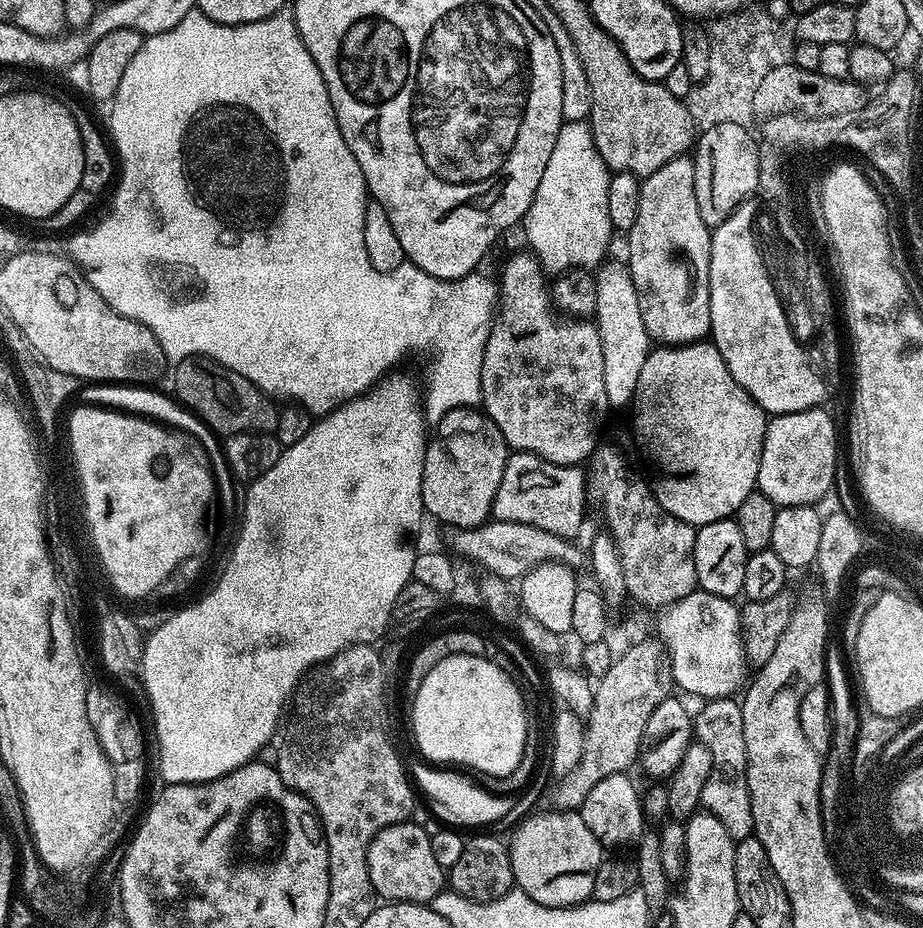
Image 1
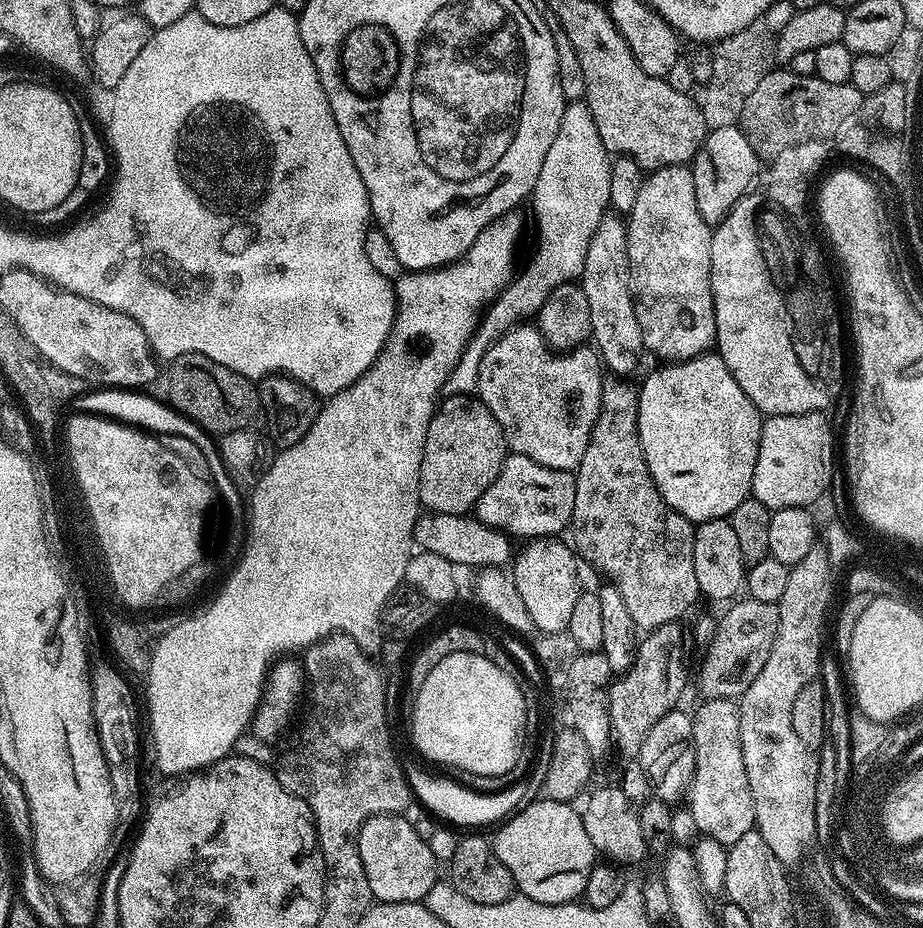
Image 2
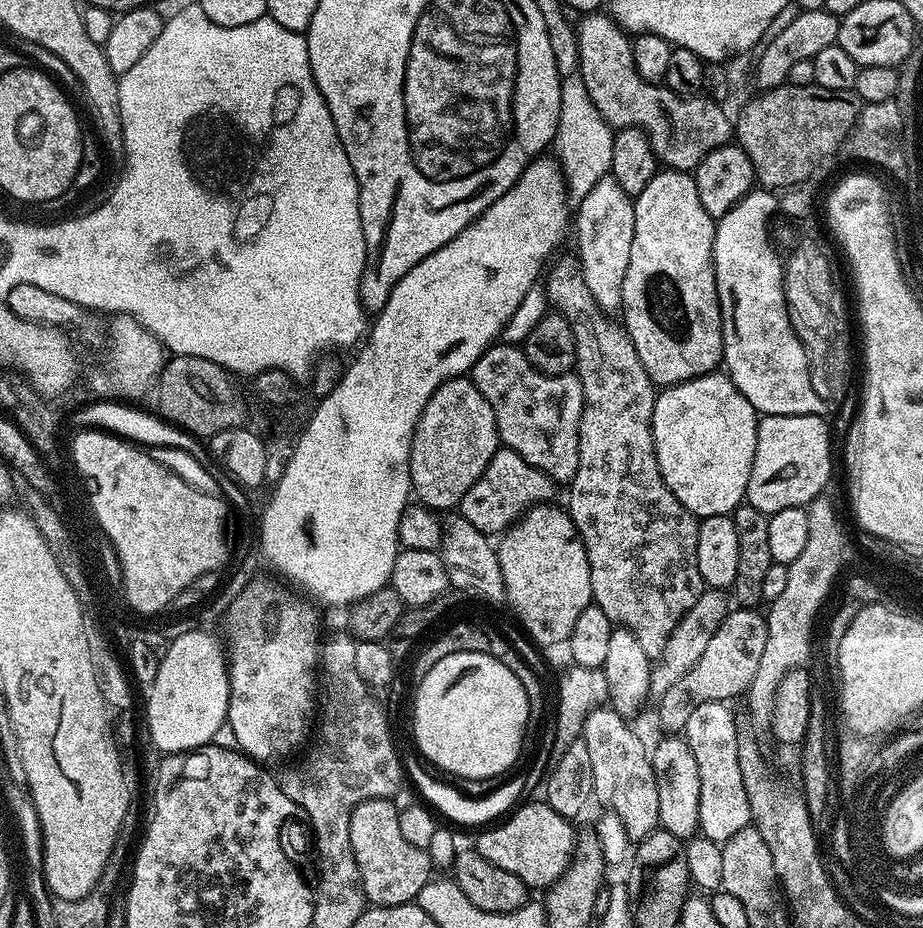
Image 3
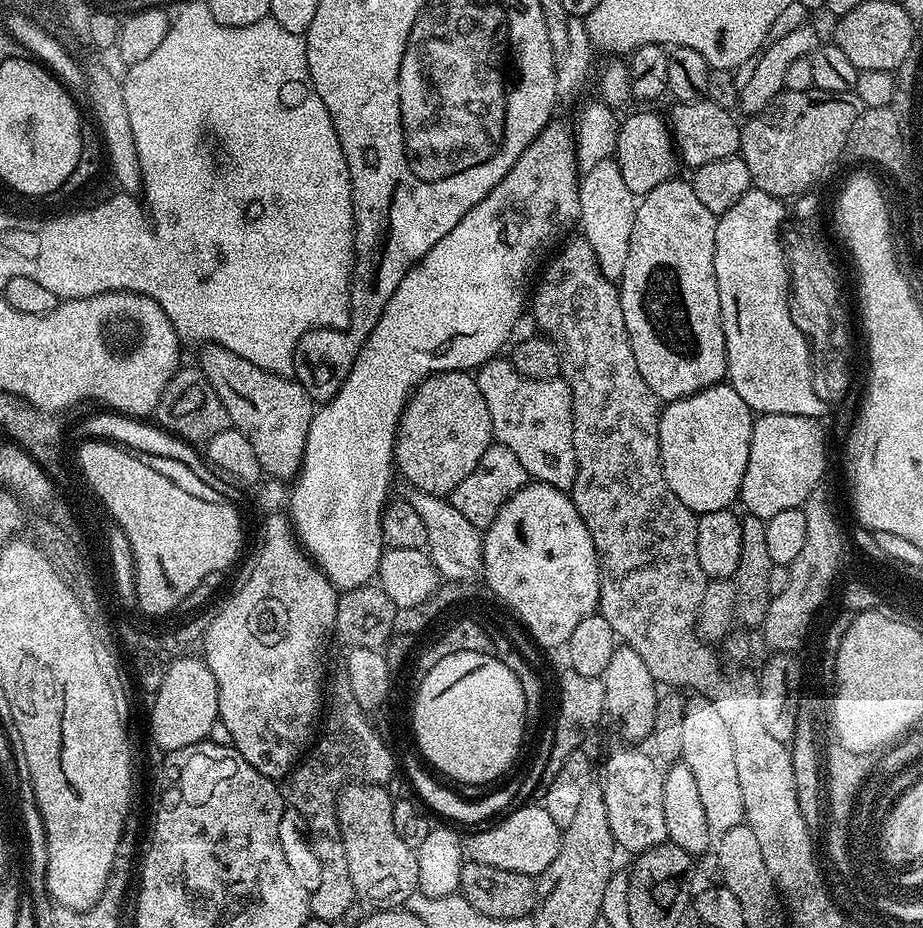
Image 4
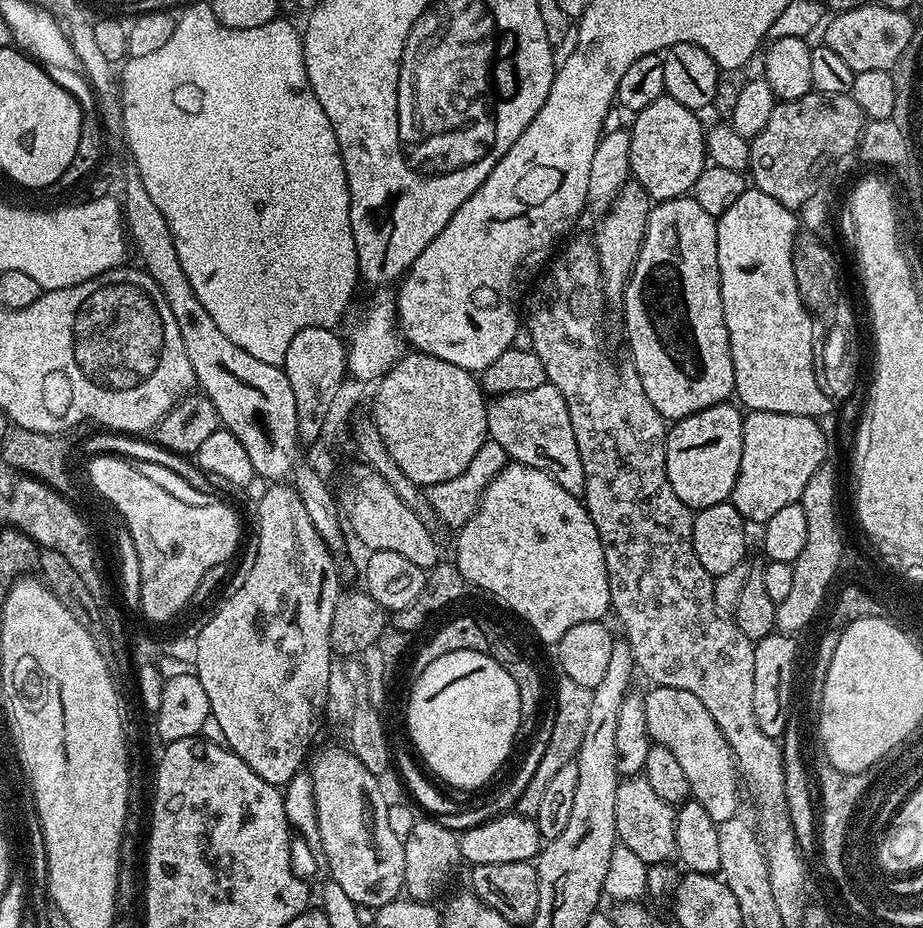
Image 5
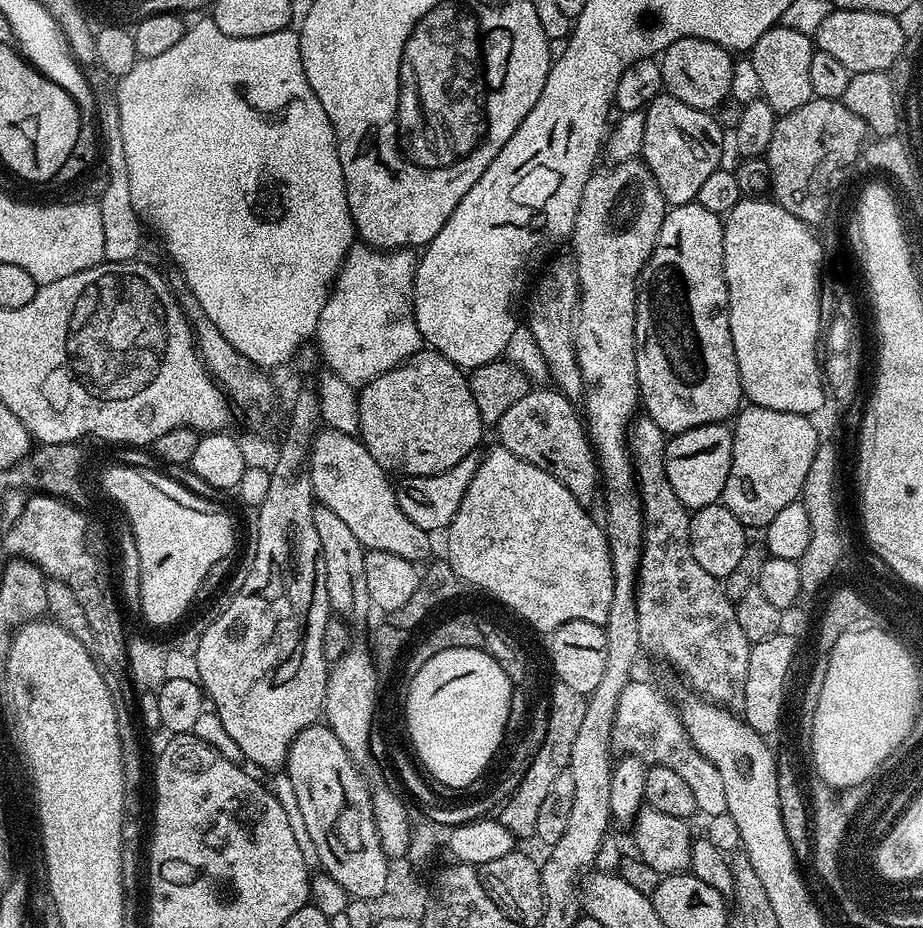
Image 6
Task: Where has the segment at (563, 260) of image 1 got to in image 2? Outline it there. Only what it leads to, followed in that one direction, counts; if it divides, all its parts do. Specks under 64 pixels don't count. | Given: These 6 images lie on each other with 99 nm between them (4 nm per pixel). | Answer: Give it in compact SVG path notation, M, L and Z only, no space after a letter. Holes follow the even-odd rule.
M567 103L558 134L542 162L538 182L530 198L538 226L536 250L526 268L522 268L488 306L468 343L469 349L483 349L504 337L510 329L533 319L558 286L573 283L581 277L589 242L609 207L611 161L587 103ZM507 312L508 316L504 316ZM500 316L504 317L500 320ZM499 320L500 324L496 324ZM492 324L496 325L492 328ZM491 328L492 332L488 332ZM483 332L488 333L484 336Z

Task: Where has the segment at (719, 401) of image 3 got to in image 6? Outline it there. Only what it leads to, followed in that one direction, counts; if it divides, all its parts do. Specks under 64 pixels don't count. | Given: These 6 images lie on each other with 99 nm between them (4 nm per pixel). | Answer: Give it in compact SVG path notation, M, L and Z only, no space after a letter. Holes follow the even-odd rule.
M724 422L675 433L664 446L666 478L670 478L674 494L690 510L705 508L723 497L731 461L732 428Z

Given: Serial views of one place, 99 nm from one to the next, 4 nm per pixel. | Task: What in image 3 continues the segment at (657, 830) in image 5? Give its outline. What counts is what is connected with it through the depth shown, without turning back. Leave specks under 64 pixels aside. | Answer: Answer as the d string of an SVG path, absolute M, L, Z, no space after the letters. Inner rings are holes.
M611 706L595 708L586 718L584 723L584 735L582 739L586 742L586 751L590 753L590 766L594 770L594 792L611 813L622 820L626 832L632 840L639 842L650 835L652 831L660 828L660 815L658 814L658 786L652 769L652 757L649 745L640 741L640 736L631 728L625 717L619 716Z

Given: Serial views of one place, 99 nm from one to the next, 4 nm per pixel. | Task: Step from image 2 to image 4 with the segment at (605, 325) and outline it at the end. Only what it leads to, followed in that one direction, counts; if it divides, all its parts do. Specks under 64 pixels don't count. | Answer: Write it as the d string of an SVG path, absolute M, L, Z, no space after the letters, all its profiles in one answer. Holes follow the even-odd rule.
M606 158L585 171L580 181L578 221L583 239L594 250L600 272L610 281L620 279L629 256L630 234L633 233L638 200L622 179L615 159Z

